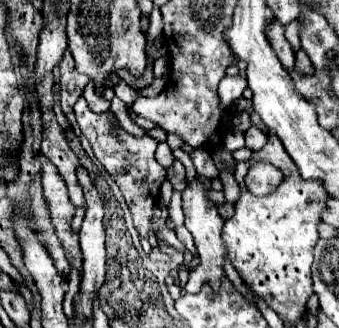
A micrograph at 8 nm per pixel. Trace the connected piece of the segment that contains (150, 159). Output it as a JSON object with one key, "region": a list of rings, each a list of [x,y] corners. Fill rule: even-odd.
{"region":[[[80,98],[74,104],[74,112],[76,112],[76,120],[78,120],[78,126],[80,126],[82,134],[92,144],[94,156],[100,160],[100,164],[106,168],[106,172],[120,186],[122,196],[124,196],[124,200],[126,200],[126,204],[128,204],[128,208],[132,212],[134,228],[138,230],[138,234],[142,238],[146,238],[154,246],[156,244],[156,236],[154,236],[154,230],[150,226],[150,218],[152,218],[152,210],[156,206],[156,198],[160,194],[160,186],[162,186],[162,182],[166,178],[166,170],[154,158],[158,142],[148,138],[148,136],[142,136],[142,138],[130,136],[120,126],[112,124],[112,116],[114,116],[112,112],[96,114],[96,112],[92,112],[88,108],[84,98]]]}

